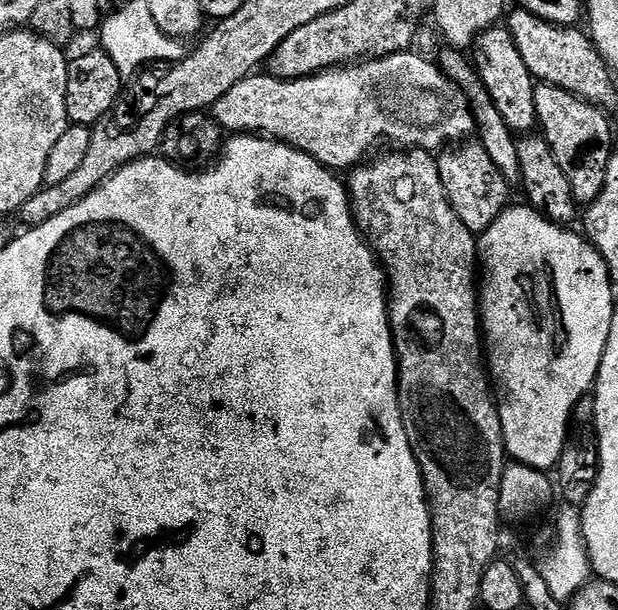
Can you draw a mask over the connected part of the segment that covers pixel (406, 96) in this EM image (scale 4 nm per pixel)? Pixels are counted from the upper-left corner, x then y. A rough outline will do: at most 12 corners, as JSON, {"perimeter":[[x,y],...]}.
{"perimeter":[[434,60],[254,73],[211,115],[334,173],[476,132]]}

